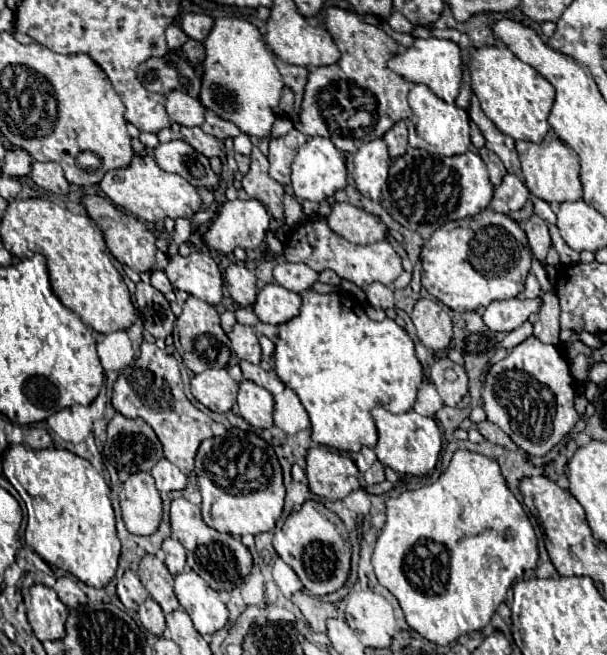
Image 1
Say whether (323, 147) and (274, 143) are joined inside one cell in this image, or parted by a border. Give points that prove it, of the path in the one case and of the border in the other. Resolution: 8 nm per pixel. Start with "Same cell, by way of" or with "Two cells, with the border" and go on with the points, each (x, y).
Two cells, with the border (289, 189), (291, 166), (297, 155), (297, 150), (307, 142), (308, 137)

